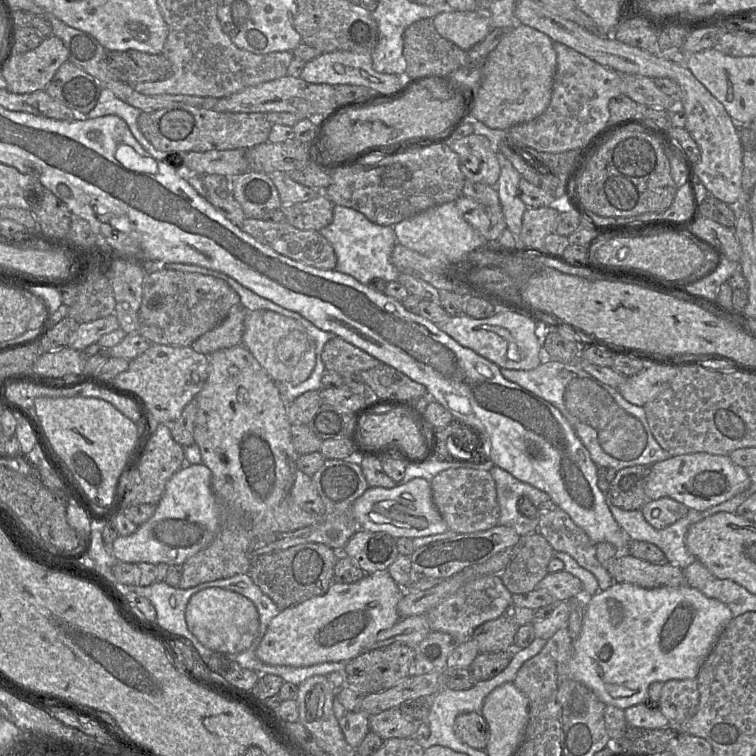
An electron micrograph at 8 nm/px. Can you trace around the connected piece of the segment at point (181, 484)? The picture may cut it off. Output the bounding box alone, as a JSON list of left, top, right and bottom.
[112,463,226,565]

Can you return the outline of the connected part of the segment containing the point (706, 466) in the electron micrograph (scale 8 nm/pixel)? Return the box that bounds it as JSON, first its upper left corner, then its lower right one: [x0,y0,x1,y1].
[645,452,750,511]

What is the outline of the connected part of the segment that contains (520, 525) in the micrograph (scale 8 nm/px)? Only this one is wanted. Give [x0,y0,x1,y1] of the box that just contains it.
[490,465,550,537]

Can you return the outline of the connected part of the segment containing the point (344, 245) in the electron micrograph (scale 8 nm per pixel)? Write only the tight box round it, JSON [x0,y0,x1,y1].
[319,205,399,285]

